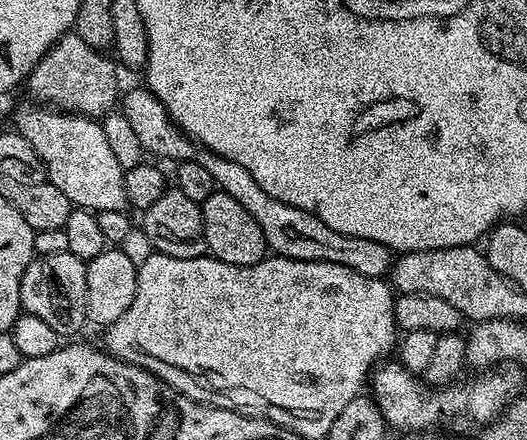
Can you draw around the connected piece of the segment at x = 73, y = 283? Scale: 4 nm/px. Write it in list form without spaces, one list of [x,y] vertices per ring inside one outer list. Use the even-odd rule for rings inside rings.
[[[69,252],[33,257],[20,281],[21,309],[27,314],[41,317],[61,336],[76,333],[87,323],[86,266],[87,263]]]

